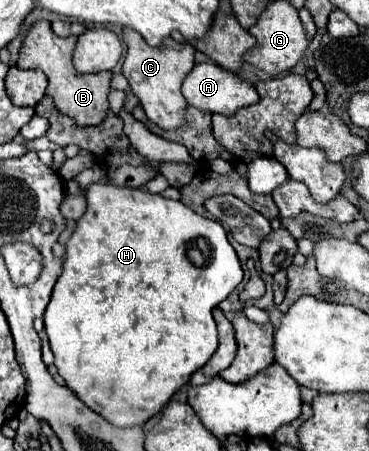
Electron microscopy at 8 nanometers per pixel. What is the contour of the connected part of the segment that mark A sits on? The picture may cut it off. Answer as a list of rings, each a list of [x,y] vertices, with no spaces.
[[[197,63],[191,69],[191,73],[185,77],[181,91],[183,91],[183,95],[187,95],[189,105],[209,111],[209,113],[221,113],[221,115],[233,115],[237,109],[259,101],[259,95],[249,81],[245,81],[243,77],[239,77],[215,63]]]

